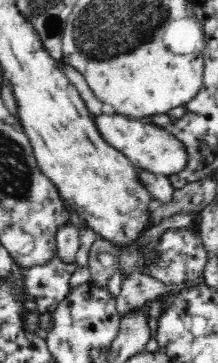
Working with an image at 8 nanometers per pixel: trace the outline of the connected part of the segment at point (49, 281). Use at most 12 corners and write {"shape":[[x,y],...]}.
{"shape":[[55,257],[21,269],[39,311],[55,309],[70,292],[77,266]]}

